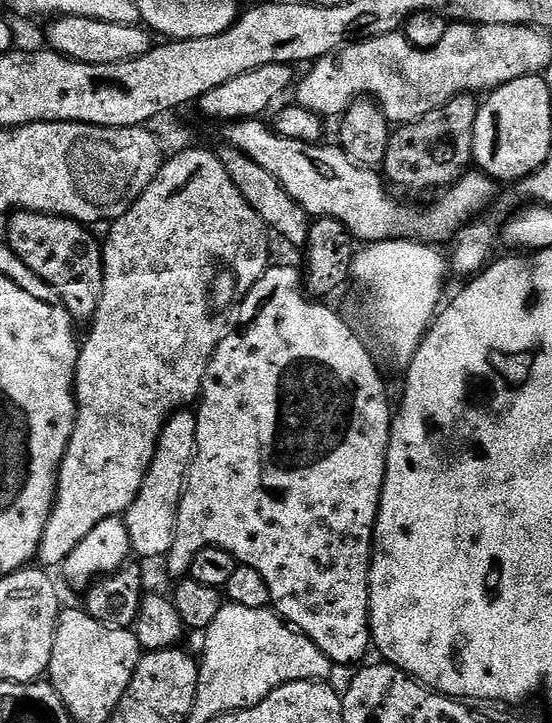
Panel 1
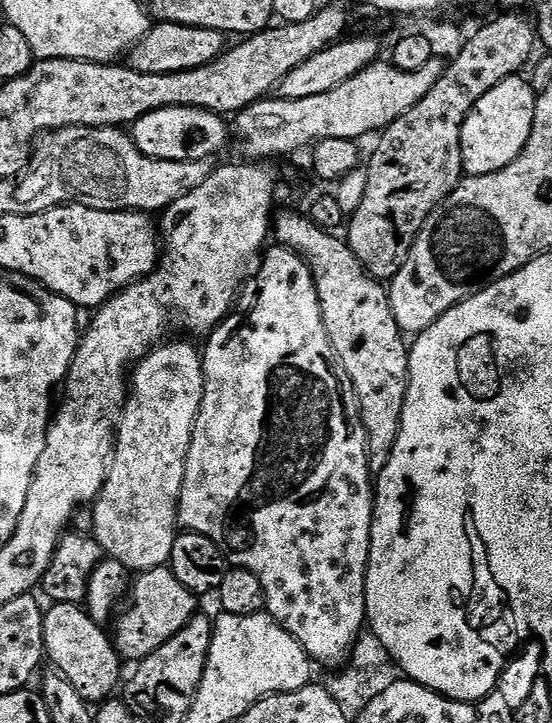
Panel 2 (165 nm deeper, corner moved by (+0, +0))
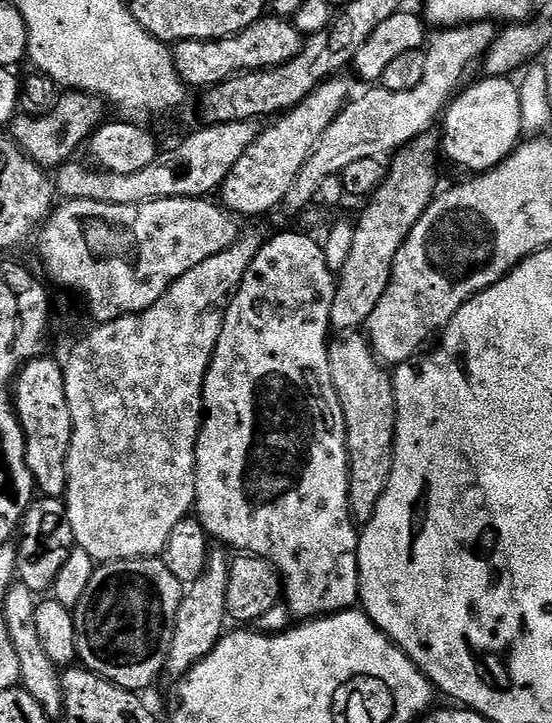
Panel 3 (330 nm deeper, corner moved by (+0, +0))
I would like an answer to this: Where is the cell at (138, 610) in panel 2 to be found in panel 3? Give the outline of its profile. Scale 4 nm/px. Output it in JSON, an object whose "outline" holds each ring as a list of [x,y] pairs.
{"outline":[[[163,559],[109,560],[101,563],[90,578],[90,586],[86,586],[86,594],[82,594],[72,612],[76,660],[89,672],[106,678],[117,688],[143,693],[143,688],[150,687],[159,678],[160,672],[162,676],[165,671],[181,595],[182,585],[174,574],[170,574],[170,570],[166,570]]]}

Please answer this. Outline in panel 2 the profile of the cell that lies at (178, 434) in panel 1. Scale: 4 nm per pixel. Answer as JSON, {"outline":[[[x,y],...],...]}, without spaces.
{"outline":[[[176,340],[173,344],[168,343],[164,342],[153,348],[143,360],[131,369],[128,398],[124,401],[124,413],[120,415],[120,423],[116,425],[116,446],[112,454],[112,462],[108,466],[108,477],[99,496],[96,497],[90,508],[90,511],[92,511],[90,512],[90,518],[94,522],[94,535],[97,542],[104,547],[105,553],[111,559],[122,562],[125,569],[133,570],[132,568],[136,568],[137,573],[146,572],[150,568],[163,568],[171,561],[174,542],[178,535],[180,491],[186,474],[186,454],[190,454],[190,442],[196,429],[196,419],[200,413],[202,394],[204,393],[204,362],[201,349],[195,348],[192,344],[187,344],[184,340]]]}

